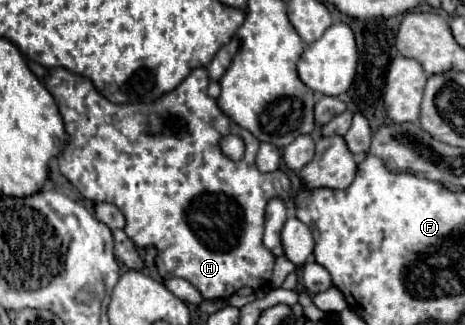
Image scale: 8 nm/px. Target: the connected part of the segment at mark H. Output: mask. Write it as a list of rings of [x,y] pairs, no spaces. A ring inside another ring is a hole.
[[[62,67],[50,69],[44,85],[56,99],[66,131],[70,133],[70,143],[58,159],[62,175],[86,199],[94,203],[114,203],[124,213],[124,231],[136,247],[154,245],[158,249],[156,267],[162,279],[182,277],[190,281],[204,299],[230,299],[240,287],[252,287],[254,291],[268,287],[274,255],[262,243],[264,213],[270,199],[290,197],[290,179],[284,171],[260,173],[256,169],[254,157],[260,141],[218,111],[216,99],[206,95],[208,81],[208,71],[200,67],[160,99],[130,105],[114,105],[102,99],[90,79]],[[224,135],[238,135],[244,141],[246,153],[242,161],[236,163],[220,151],[220,139]]]

